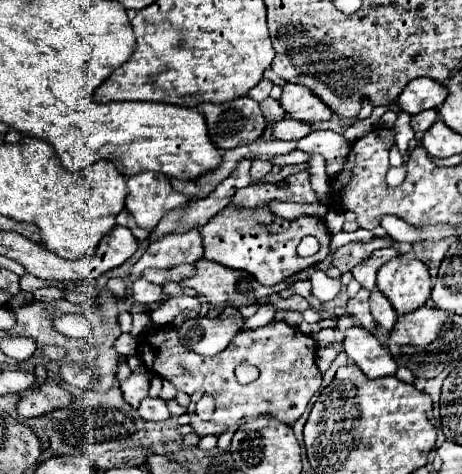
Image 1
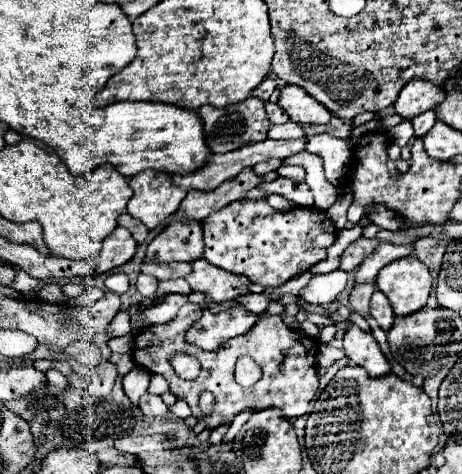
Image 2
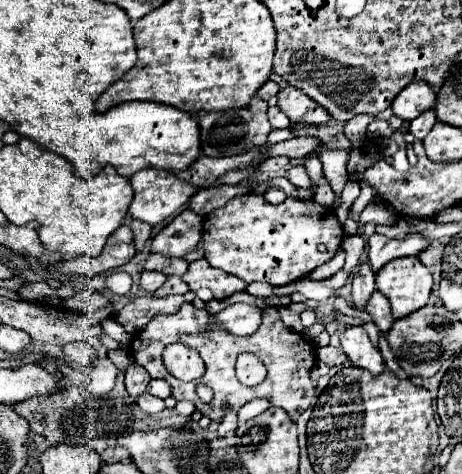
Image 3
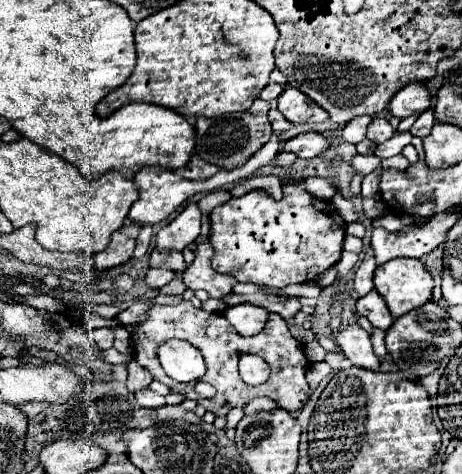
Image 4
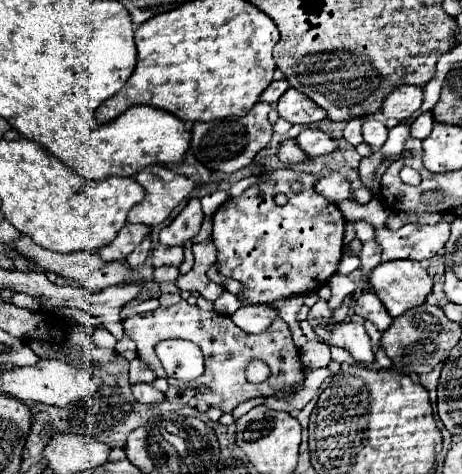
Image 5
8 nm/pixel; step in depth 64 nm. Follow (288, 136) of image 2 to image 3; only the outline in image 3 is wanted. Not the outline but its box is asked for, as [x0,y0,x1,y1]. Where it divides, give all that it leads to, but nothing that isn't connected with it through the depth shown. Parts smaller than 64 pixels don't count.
[266,126,296,146]

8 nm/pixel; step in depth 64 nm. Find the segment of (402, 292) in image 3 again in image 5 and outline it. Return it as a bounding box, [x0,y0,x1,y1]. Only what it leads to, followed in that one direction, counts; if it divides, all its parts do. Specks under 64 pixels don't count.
[370,260,432,318]

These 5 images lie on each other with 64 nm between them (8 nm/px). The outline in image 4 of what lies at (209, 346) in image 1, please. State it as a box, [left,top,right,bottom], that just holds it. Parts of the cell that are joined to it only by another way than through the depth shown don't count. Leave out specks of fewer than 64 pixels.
[224,304,268,336]

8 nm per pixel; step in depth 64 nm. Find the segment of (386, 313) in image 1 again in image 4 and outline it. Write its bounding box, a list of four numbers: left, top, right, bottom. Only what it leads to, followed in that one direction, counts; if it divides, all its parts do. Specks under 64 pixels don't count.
[356,290,394,330]

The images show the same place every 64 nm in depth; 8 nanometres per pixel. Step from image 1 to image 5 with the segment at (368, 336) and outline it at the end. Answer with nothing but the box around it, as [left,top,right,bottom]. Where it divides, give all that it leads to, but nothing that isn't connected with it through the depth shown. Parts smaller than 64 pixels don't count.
[308,300,374,366]

